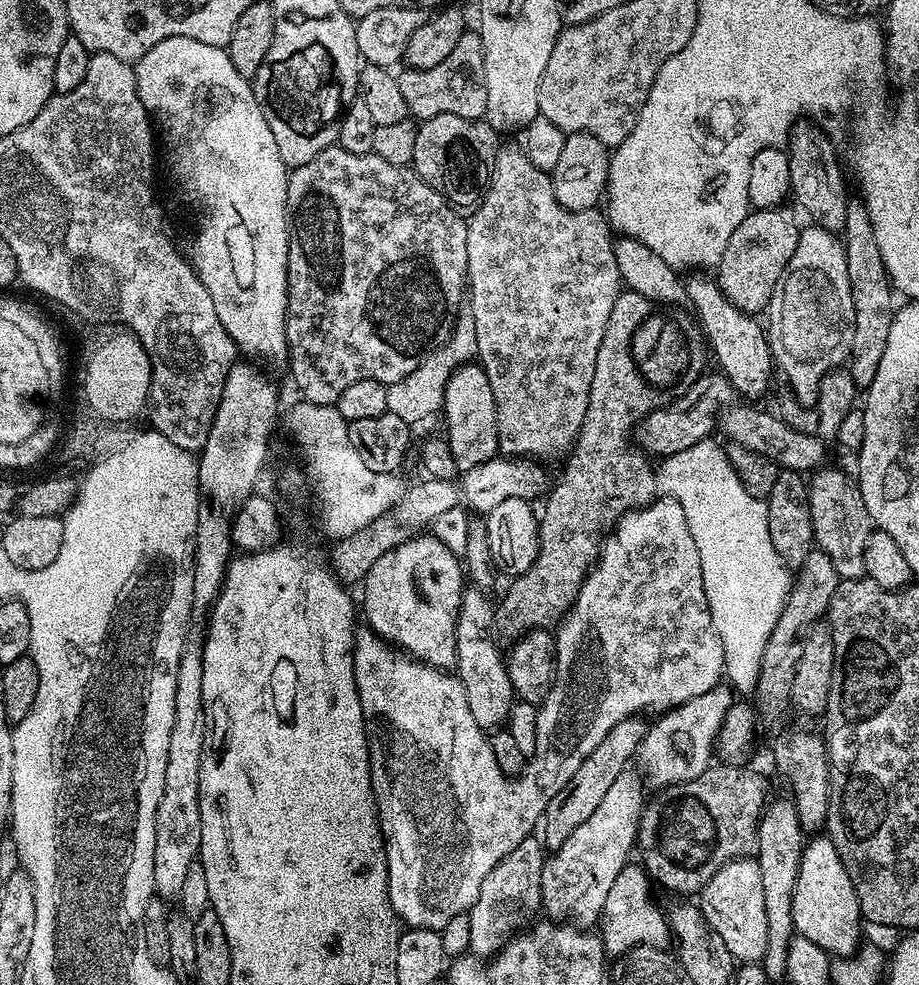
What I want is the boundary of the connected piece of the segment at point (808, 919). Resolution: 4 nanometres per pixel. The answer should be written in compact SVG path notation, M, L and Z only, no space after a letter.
M813 835L804 845L794 886L792 914L795 931L822 946L822 950L833 957L850 956L861 947L858 894L854 882L850 882L850 874L846 874L846 866L842 866L842 858L838 858L838 850L834 850L834 842L827 835Z

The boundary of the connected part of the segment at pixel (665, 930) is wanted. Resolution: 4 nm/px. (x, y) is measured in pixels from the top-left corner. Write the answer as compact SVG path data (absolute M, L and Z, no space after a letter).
M640 866L632 867L624 867L618 878L614 878L614 886L610 886L610 894L606 894L606 906L600 912L598 935L608 954L628 952L638 944L664 948L670 940L668 917L663 911L660 913L659 906L652 901L653 885L647 871Z

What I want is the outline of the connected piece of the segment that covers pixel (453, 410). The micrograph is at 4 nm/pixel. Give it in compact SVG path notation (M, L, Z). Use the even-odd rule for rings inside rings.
M471 362L462 365L453 373L445 387L444 405L442 407L442 417L448 423L446 437L450 450L456 459L460 470L473 468L487 460L497 459L500 452L500 439L498 438L498 418L496 417L496 407L494 406L494 390L490 390L490 378L486 378L483 368L479 363Z

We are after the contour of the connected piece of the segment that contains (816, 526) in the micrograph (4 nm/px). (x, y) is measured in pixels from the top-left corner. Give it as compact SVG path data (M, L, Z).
M821 467L811 473L808 480L808 502L812 519L812 539L819 551L825 552L834 562L834 570L841 580L859 580L865 575L864 554L866 542L874 530L866 502L862 502L862 490L840 468Z

